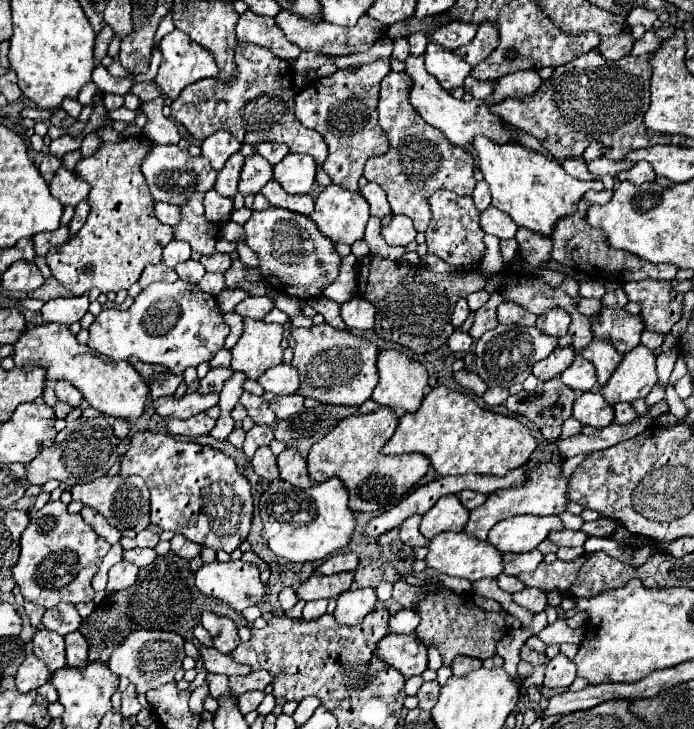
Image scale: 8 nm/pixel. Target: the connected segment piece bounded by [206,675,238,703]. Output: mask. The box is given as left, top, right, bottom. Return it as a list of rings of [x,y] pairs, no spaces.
[[[208,675],[206,677],[208,683],[210,683],[210,693],[212,697],[218,701],[220,697],[232,697],[234,703],[238,703],[238,697],[234,697],[230,693],[230,685],[228,685],[228,677],[222,677],[222,675]]]

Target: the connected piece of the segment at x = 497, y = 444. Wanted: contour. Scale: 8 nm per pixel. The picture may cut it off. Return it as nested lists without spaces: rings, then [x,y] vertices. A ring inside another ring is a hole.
[[[444,385],[434,387],[416,413],[404,415],[392,439],[382,447],[388,455],[422,453],[442,477],[466,473],[504,477],[508,471],[522,467],[534,449],[534,437],[518,419],[486,411],[468,395],[448,391]]]

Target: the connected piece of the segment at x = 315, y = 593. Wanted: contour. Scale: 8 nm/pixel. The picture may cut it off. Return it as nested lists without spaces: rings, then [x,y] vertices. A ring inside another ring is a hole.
[[[340,573],[340,575],[312,575],[298,587],[298,597],[302,601],[316,601],[316,599],[332,599],[340,593],[348,591],[354,581],[354,573]]]

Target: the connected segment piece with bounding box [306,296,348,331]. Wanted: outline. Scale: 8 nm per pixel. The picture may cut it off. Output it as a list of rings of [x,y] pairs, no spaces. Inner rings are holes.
[[[321,296],[321,298],[308,299],[308,304],[317,312],[323,315],[325,322],[334,328],[348,330],[341,320],[340,304]]]

